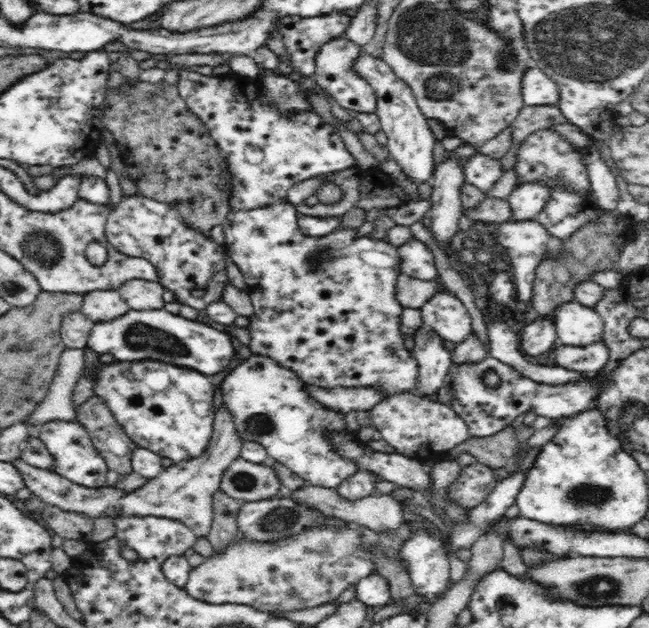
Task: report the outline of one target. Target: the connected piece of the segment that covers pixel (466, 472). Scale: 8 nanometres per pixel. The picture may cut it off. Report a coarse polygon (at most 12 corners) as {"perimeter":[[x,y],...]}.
{"perimeter":[[490,467],[462,469],[446,499],[480,506],[498,483]]}

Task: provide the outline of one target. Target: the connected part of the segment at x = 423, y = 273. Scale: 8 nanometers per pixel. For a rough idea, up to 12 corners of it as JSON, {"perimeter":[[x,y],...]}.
{"perimeter":[[416,237],[397,247],[401,271],[439,280],[434,255]]}

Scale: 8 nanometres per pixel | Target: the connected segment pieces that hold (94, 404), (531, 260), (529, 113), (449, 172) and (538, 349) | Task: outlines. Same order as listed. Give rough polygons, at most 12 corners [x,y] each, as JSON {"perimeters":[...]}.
{"perimeters":[[[94,395],[76,406],[107,467],[132,473],[138,446]],[[534,219],[498,223],[494,238],[513,266],[515,294],[533,297],[536,267],[554,245]],[[528,106],[520,109],[511,124],[512,142],[530,133],[564,124],[556,106]],[[462,144],[431,179],[431,234],[450,250],[463,214],[463,160],[478,154]],[[553,314],[524,327],[519,346],[524,355],[546,355],[557,334]]]}

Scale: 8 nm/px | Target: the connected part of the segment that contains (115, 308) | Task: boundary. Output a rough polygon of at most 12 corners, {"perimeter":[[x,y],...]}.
{"perimeter":[[118,289],[84,293],[80,311],[95,323],[131,309]]}

